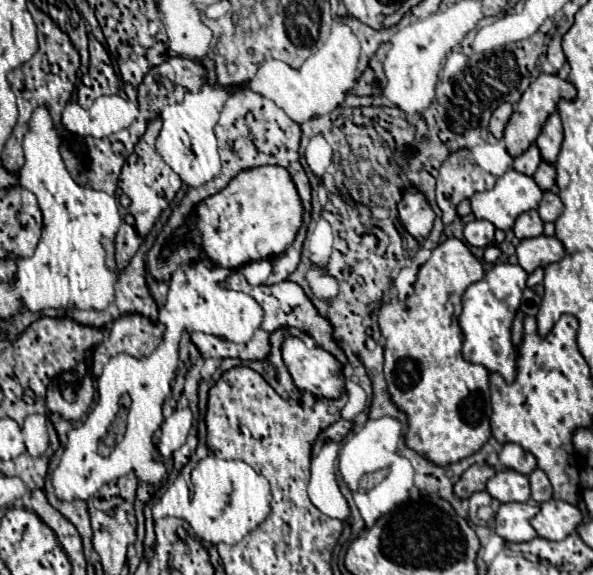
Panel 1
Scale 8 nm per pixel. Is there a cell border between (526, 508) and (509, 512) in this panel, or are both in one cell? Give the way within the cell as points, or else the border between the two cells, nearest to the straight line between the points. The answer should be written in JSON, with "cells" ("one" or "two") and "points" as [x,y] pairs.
{"cells":"one","points":[[519,514]]}

